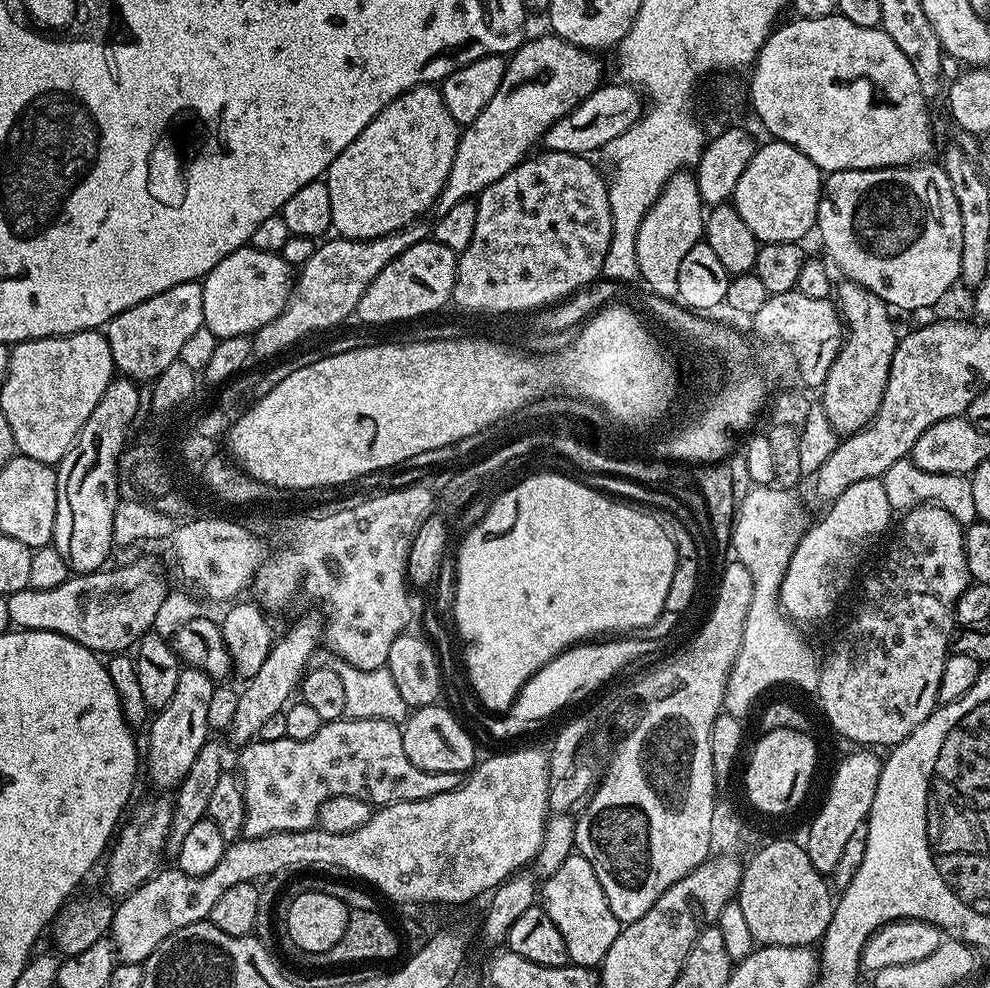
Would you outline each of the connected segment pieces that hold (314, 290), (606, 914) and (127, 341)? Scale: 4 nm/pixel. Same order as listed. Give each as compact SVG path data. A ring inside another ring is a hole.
M417 222L376 240L325 239L325 244L321 243L316 247L308 261L299 265L292 294L278 318L251 333L252 356L268 360L271 356L286 351L291 344L298 343L303 336L308 336L319 328L332 328L335 324L342 323L348 315L351 317L362 294L366 294L366 286L370 286L370 282L374 282L374 278L382 274L382 266L394 262L394 258L398 258L402 250L410 250L410 246L429 239L429 236L429 225Z
M568 856L566 862L562 862L562 866L543 881L542 907L546 914L550 914L550 922L558 926L558 934L562 934L562 942L566 942L571 963L591 969L604 963L622 925L618 918L614 918L610 902L606 902L606 894L602 890L602 882L598 882L598 874L594 874L594 866L590 866L584 856Z
M194 280L182 282L178 286L170 286L170 290L162 290L162 294L154 294L154 298L146 298L146 302L138 302L138 306L130 306L130 310L122 310L122 314L115 316L106 325L113 369L121 377L137 382L152 382L172 362L179 360L182 345L198 329L204 327L203 289L203 283Z

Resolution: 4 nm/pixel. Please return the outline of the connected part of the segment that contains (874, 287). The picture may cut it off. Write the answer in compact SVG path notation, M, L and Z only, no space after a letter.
M921 162L905 164L903 168L867 168L866 170L846 170L845 172L830 172L823 177L820 190L820 201L816 211L815 231L820 232L820 240L828 251L827 259L834 265L835 271L841 277L853 280L866 290L870 290L889 309L901 308L904 312L916 312L919 308L928 308L936 304L952 288L952 283L960 280L962 266L962 214L958 214L958 198L954 198L954 190L950 187L950 178L946 178L943 167L939 163Z

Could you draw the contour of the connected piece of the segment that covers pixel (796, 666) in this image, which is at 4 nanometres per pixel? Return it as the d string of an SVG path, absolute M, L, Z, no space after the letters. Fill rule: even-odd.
M753 486L740 507L736 509L736 518L732 526L731 550L736 551L735 559L746 570L750 570L750 578L754 582L754 594L750 598L750 610L746 614L746 626L742 630L742 646L736 655L734 666L728 675L728 685L724 695L723 711L739 718L746 717L752 708L752 703L763 694L767 688L775 684L805 684L812 690L820 687L820 669L818 660L812 657L808 644L799 627L784 615L780 606L780 587L784 581L786 570L790 566L790 558L798 546L800 537L806 531L804 512L796 501L795 491L777 486Z

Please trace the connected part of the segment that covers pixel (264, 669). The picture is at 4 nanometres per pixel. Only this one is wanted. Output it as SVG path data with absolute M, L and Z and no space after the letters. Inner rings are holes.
M319 619L300 620L281 640L279 637L273 643L270 654L266 654L266 662L262 662L262 666L258 669L258 674L247 677L245 684L248 685L239 689L238 711L234 714L234 722L230 729L230 735L236 746L251 744L259 737L262 725L272 715L287 709L290 701L297 695L304 673L313 663L312 655L316 652L316 643L319 645L321 640L322 624Z

